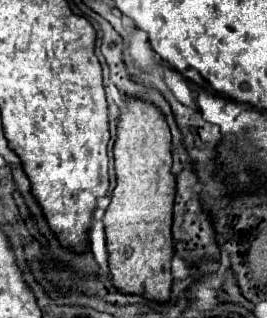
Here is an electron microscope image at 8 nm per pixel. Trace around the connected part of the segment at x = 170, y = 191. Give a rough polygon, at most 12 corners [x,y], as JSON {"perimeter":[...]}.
{"perimeter":[[124,96],[104,214],[120,292],[172,286],[170,128]]}

